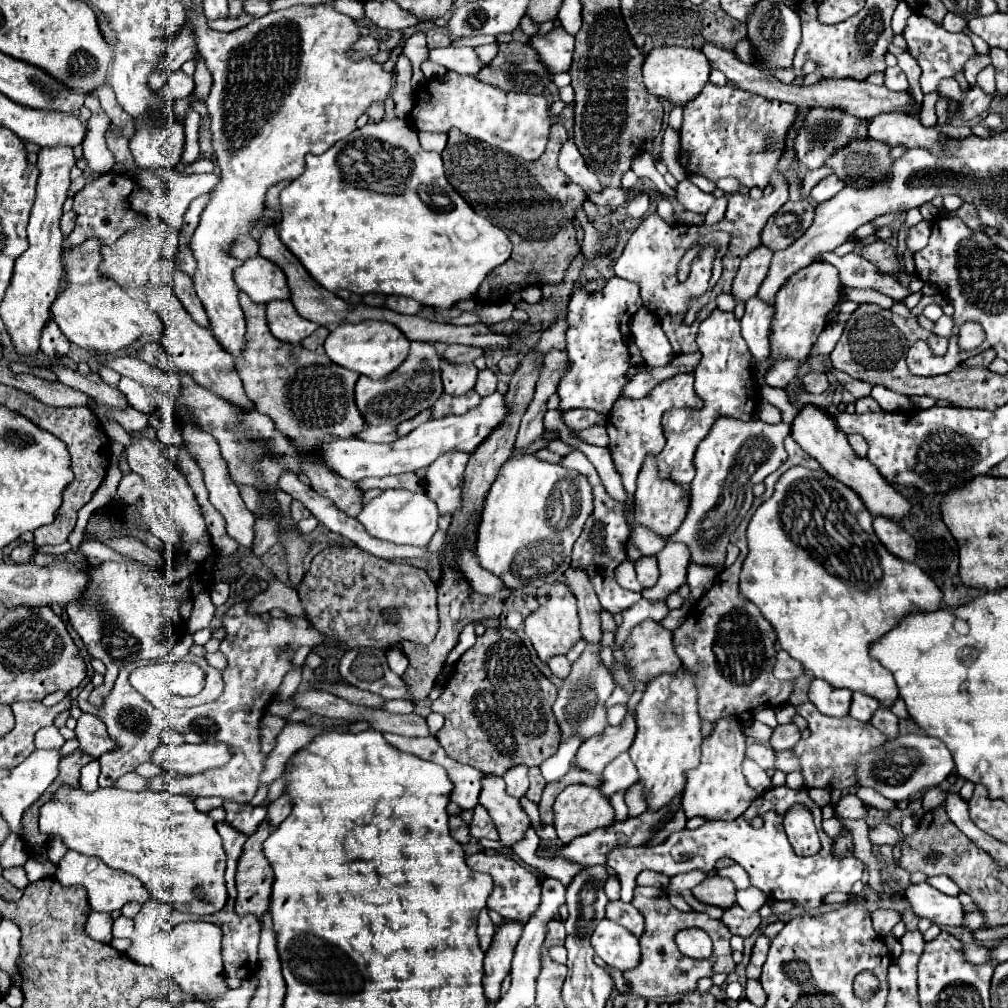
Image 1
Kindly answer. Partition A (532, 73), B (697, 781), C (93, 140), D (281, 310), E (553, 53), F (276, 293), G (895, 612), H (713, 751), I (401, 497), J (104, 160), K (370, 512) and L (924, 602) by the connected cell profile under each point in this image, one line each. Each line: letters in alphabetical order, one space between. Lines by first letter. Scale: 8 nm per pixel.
A
B H
C J
D
E
F
G L
I K

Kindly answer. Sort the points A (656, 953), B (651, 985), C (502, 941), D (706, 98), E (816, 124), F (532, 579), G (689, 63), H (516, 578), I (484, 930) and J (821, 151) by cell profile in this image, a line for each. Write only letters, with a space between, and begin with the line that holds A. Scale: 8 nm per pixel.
A B
C
D
E J
F H
G
I

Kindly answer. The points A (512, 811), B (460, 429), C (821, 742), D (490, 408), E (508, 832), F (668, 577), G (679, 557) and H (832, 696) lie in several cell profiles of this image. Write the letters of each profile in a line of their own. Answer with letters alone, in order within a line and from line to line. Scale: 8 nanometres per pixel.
A E
B D
C
F G
H

